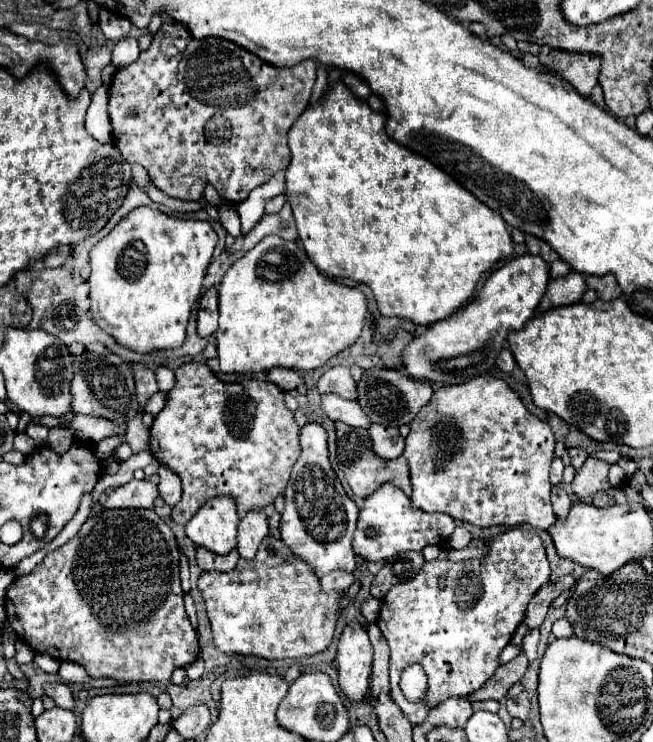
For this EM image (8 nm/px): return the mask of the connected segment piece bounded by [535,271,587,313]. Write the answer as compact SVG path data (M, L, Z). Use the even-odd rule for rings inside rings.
M571 271L569 275L565 277L557 277L557 279L551 279L549 281L549 287L537 307L535 313L545 313L549 309L555 309L555 307L561 307L561 305L573 305L573 303L579 303L583 293L585 293L585 279L581 273L577 271Z

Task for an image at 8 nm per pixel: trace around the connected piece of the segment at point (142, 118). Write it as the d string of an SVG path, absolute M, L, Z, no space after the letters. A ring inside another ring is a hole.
M167 23L167 25L163 25L163 27L157 31L157 35L155 35L153 41L151 41L151 47L149 47L147 51L141 51L141 55L139 55L139 59L137 59L135 63L117 69L117 73L115 73L115 77L113 77L113 81L111 81L111 85L109 85L109 105L107 105L107 111L109 111L111 125L113 125L115 147L121 149L121 155L125 157L127 163L139 163L139 165L143 165L143 167L149 171L149 175L151 175L155 187L159 187L159 189L161 189L163 193L167 193L169 197L175 197L175 199L181 199L181 201L199 201L199 199L203 199L205 187L207 187L207 183L209 183L209 185L213 185L225 199L233 201L233 203L241 203L241 201L247 199L247 195L249 195L255 187L267 183L277 171L285 171L285 169L287 169L289 159L291 159L289 145L287 145L287 133L289 133L293 121L303 113L303 109L305 109L307 103L309 103L309 97L311 97L315 79L317 79L315 67L317 67L317 63L309 59L309 61L303 61L303 63L299 63L299 65L295 65L295 67L281 67L281 69L279 69L279 67L273 67L273 65L261 61L257 55L245 51L243 47L239 47L239 45L235 45L235 43L231 43L231 41L225 41L225 39L217 39L217 37L207 39L207 51L205 51L205 39L195 39L181 23ZM215 115L223 115L223 117L229 121L229 125L231 125L231 137L225 139L225 141L221 141L221 143L211 143L211 141L205 137L205 125L207 125L207 121L209 121L211 117L215 117Z

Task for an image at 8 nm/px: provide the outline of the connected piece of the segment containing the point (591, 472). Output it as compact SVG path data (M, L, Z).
M587 459L585 465L577 471L571 489L579 499L587 499L599 491L607 491L611 489L609 481L607 481L607 471L609 465L605 461L597 461L597 459Z

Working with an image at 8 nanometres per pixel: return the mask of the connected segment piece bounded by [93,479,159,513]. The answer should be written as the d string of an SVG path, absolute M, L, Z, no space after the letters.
M129 481L121 487L117 487L115 491L109 493L107 501L95 503L93 505L93 513L101 513L107 509L153 509L153 501L157 497L157 485L149 483L149 481Z

